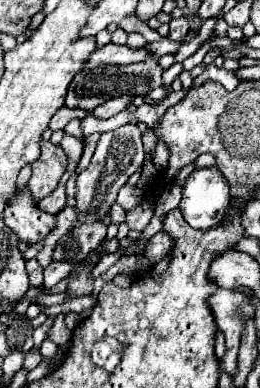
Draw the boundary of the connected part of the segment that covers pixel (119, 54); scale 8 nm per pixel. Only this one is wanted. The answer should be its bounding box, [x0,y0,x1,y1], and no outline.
[84,44,150,68]

